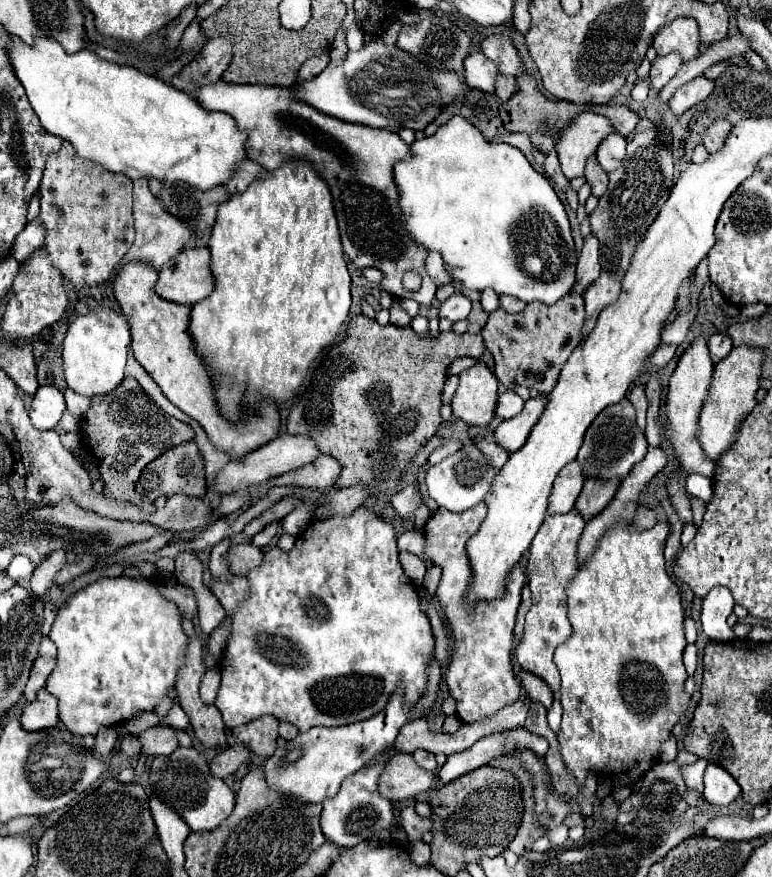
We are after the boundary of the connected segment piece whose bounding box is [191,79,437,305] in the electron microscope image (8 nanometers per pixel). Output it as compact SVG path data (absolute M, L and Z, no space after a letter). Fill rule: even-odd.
M221 79L217 83L195 87L191 97L197 99L205 111L229 113L235 117L239 131L247 135L247 159L259 163L263 169L273 171L281 165L281 161L295 157L313 163L331 189L345 255L359 269L379 269L383 273L381 289L385 289L391 297L415 299L421 305L435 299L437 285L425 271L425 257L429 251L413 241L405 229L403 211L399 207L399 189L393 167L395 163L405 161L411 155L411 149L397 133L367 129L365 125L351 125L337 121L335 117L327 117L309 105L293 101L287 87L233 85ZM405 271L421 273L423 285L417 293L405 293L401 285Z

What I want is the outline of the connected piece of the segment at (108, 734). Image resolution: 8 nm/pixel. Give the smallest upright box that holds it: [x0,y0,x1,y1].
[93,727,119,757]

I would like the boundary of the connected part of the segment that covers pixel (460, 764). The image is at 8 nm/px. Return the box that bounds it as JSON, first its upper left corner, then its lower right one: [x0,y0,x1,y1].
[439,727,549,783]

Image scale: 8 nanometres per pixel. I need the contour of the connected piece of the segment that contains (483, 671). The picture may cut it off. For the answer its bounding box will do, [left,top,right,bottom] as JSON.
[425,503,525,723]

